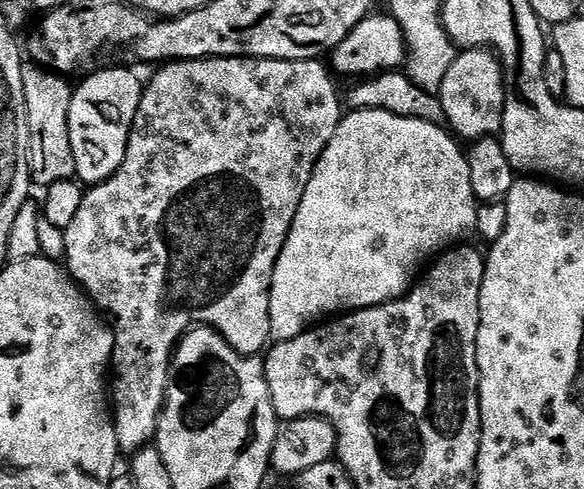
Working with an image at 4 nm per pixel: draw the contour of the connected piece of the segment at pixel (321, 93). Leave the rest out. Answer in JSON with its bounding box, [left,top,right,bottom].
[64,56,343,454]

